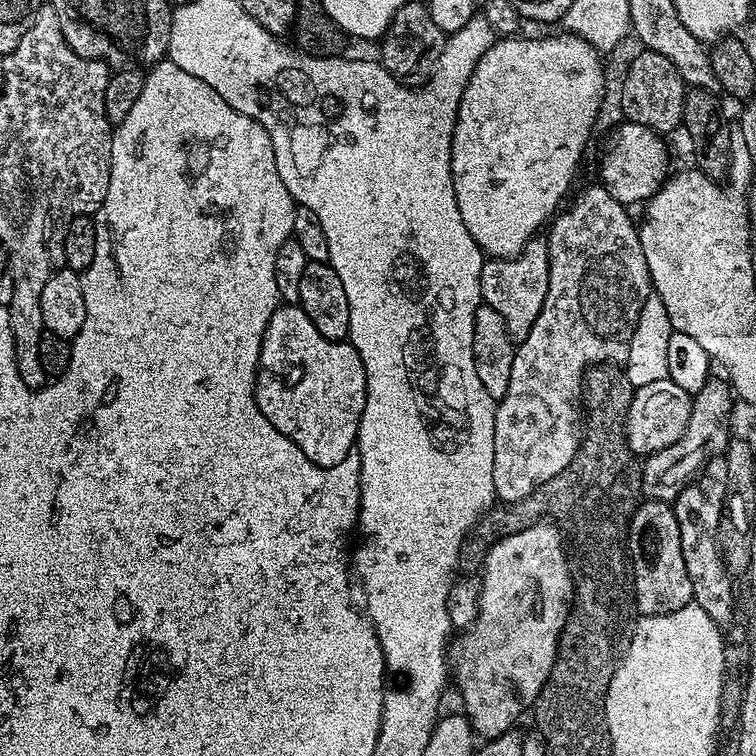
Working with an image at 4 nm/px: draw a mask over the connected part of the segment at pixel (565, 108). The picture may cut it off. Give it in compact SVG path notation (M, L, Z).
M563 35L544 36L541 40L497 39L490 50L482 54L478 66L474 66L474 74L470 74L468 79L472 99L461 113L455 169L466 230L470 230L472 236L484 234L476 228L494 230L494 234L486 232L488 240L478 242L480 248L490 244L498 250L498 254L511 252L517 256L526 242L539 233L536 231L540 227L543 229L557 215L558 209L565 203L564 195L580 168L592 123L604 100L604 68L600 65L601 53L591 44L587 44L581 36Z

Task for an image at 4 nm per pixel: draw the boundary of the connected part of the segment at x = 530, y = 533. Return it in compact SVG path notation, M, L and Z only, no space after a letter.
M537 522L532 527L515 532L509 536L503 536L492 548L489 548L487 556L482 561L484 567L484 580L480 589L480 613L476 615L476 623L463 633L460 644L453 643L450 648L450 672L454 677L454 684L460 687L460 696L464 699L464 704L468 707L466 716L471 721L473 729L482 737L495 738L513 727L512 724L524 711L531 709L535 705L538 694L554 666L556 657L556 647L560 641L560 631L564 629L564 624L568 620L568 610L574 595L572 591L572 570L568 567L568 554L564 547L564 538L560 534L559 528L552 522Z

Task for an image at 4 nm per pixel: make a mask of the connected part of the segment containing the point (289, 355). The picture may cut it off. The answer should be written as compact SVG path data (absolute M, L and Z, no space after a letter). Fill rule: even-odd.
M292 302L285 303L274 310L274 314L266 326L266 334L262 338L260 365L256 367L256 401L262 410L262 414L266 414L266 418L270 418L270 422L277 430L282 434L286 434L286 438L293 440L304 451L304 457L307 460L314 462L320 468L338 466L338 462L342 462L347 456L353 455L356 448L356 435L360 425L360 415L366 406L366 370L362 366L362 358L358 358L358 350L354 350L352 344L342 340L322 338L322 334L318 334L318 326L314 326L314 322L310 322L310 318L305 314L303 308Z

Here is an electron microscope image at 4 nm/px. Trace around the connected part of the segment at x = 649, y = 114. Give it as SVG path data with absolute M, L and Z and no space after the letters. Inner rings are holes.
M640 50L640 53L633 58L632 65L629 66L628 73L624 76L624 85L620 88L620 108L624 111L623 119L629 124L646 126L658 134L672 132L675 128L679 129L684 118L685 91L684 79L678 74L678 70L674 70L674 62L670 62L670 58L665 58L657 52Z

